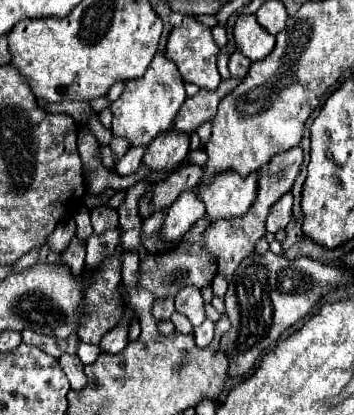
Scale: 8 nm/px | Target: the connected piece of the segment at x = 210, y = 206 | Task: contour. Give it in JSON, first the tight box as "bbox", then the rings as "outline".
{"bbox":[198,172,258,222],"outline":[[[224,172],[214,176],[208,186],[204,184],[198,186],[198,196],[206,204],[206,212],[212,222],[246,214],[254,204],[256,194],[258,194],[256,172],[250,174],[248,178],[240,178],[234,172]]]}

